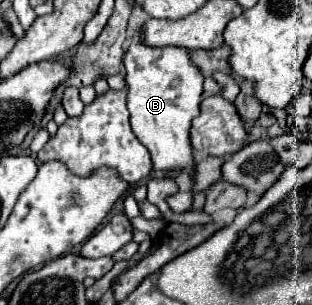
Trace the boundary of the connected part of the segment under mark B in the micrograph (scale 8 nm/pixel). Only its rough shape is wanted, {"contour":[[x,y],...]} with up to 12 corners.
{"contour":[[187,48],[123,58],[131,128],[155,170],[193,172],[203,74]]}

